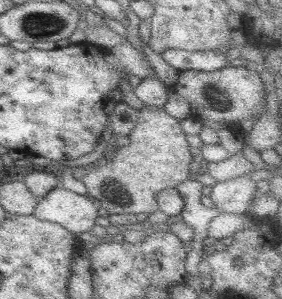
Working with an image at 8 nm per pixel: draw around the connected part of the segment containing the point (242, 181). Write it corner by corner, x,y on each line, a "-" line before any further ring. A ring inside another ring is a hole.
249,174
216,182
211,185
208,198
219,213
245,213
250,209
255,194
254,184

